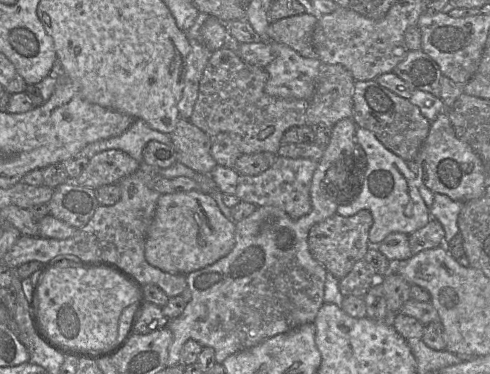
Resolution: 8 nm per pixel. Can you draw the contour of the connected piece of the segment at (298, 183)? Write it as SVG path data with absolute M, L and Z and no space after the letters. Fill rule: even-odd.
M277 157L274 164L256 176L239 175L235 196L242 202L261 206L274 206L293 219L300 218L311 210L310 186L318 162L310 159Z

